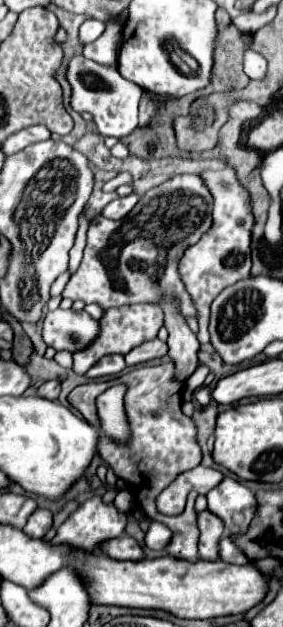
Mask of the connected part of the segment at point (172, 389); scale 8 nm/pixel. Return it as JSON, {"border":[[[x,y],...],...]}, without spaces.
{"border":[[[161,363],[161,365],[149,365],[149,367],[139,367],[133,369],[121,377],[115,377],[111,381],[101,381],[101,383],[85,383],[85,385],[77,385],[71,393],[69,393],[69,403],[89,421],[89,423],[97,423],[97,409],[95,409],[95,401],[97,397],[107,391],[107,387],[111,385],[119,385],[123,383],[127,387],[127,395],[125,395],[125,415],[127,415],[127,423],[131,429],[131,435],[127,441],[115,441],[103,433],[99,433],[99,455],[103,461],[107,461],[111,465],[111,469],[117,473],[117,477],[127,481],[127,487],[133,491],[135,499],[143,505],[145,513],[153,519],[153,521],[161,521],[165,523],[171,531],[173,531],[173,539],[171,545],[167,547],[167,553],[177,557],[177,559],[185,559],[185,561],[199,561],[199,553],[197,553],[197,539],[199,539],[199,529],[197,529],[197,513],[193,509],[195,505],[195,497],[197,493],[191,493],[187,497],[187,505],[185,511],[175,515],[175,517],[167,517],[161,515],[155,507],[155,497],[183,471],[189,471],[193,467],[197,467],[201,463],[201,449],[197,445],[197,427],[193,423],[191,417],[185,417],[181,413],[181,393],[183,393],[183,383],[173,379],[173,363]]]}

